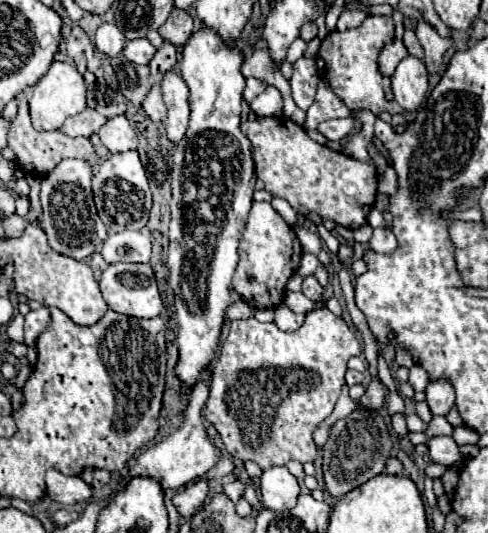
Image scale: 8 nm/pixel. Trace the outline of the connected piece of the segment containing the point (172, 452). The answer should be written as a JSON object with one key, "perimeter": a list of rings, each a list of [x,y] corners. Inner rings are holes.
{"perimeter":[[[209,369],[203,371],[199,383],[195,385],[195,389],[191,393],[191,399],[189,399],[189,405],[187,405],[185,419],[183,419],[181,427],[175,433],[171,433],[167,439],[163,439],[161,443],[153,445],[145,453],[141,453],[137,457],[137,463],[129,469],[129,475],[125,479],[121,479],[119,489],[123,489],[125,483],[131,477],[139,477],[139,475],[147,475],[147,477],[159,479],[159,483],[163,485],[163,489],[179,489],[179,487],[187,485],[189,481],[193,481],[197,477],[203,477],[219,461],[219,455],[217,455],[219,449],[209,439],[209,435],[207,435],[205,427],[203,427],[203,417],[201,417],[201,407],[203,407],[203,403],[209,397],[207,395],[209,393],[207,381],[209,381]]]}

